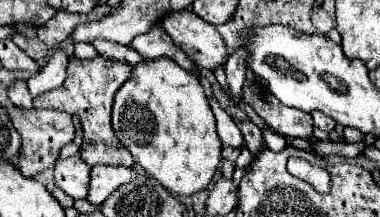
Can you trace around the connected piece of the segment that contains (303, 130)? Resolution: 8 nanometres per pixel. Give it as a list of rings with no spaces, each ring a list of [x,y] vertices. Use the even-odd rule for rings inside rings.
[[[244,81],[244,103],[248,103],[274,131],[290,137],[310,139],[312,137],[312,117],[310,113],[304,113],[300,109],[292,109],[286,105],[280,105],[272,93],[266,93],[266,89],[258,93],[258,83]]]

